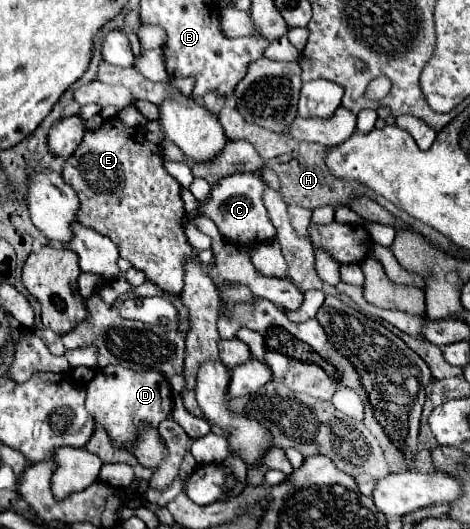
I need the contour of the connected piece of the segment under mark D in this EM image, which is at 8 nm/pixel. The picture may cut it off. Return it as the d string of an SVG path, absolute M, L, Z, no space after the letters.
M109 365L97 369L93 381L87 385L85 409L109 431L117 445L131 449L131 441L135 441L139 427L157 427L171 413L173 395L167 379L157 371L131 371L121 365Z

